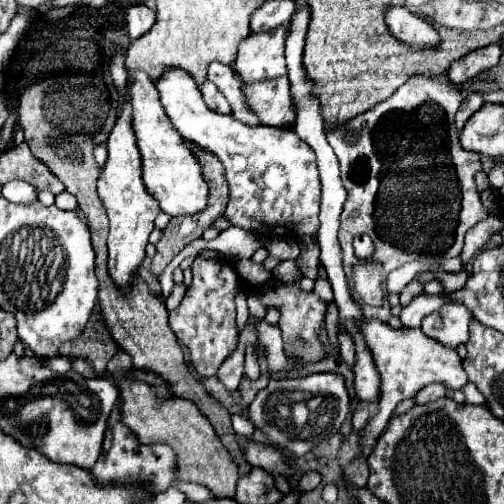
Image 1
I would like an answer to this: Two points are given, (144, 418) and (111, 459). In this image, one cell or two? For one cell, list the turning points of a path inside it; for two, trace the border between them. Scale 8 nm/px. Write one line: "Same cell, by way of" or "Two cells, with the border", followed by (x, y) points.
Two cells, with the border (118, 405), (119, 422), (135, 431), (140, 443), (144, 445), (166, 444), (171, 447), (171, 450), (174, 450), (177, 461), (176, 483)

